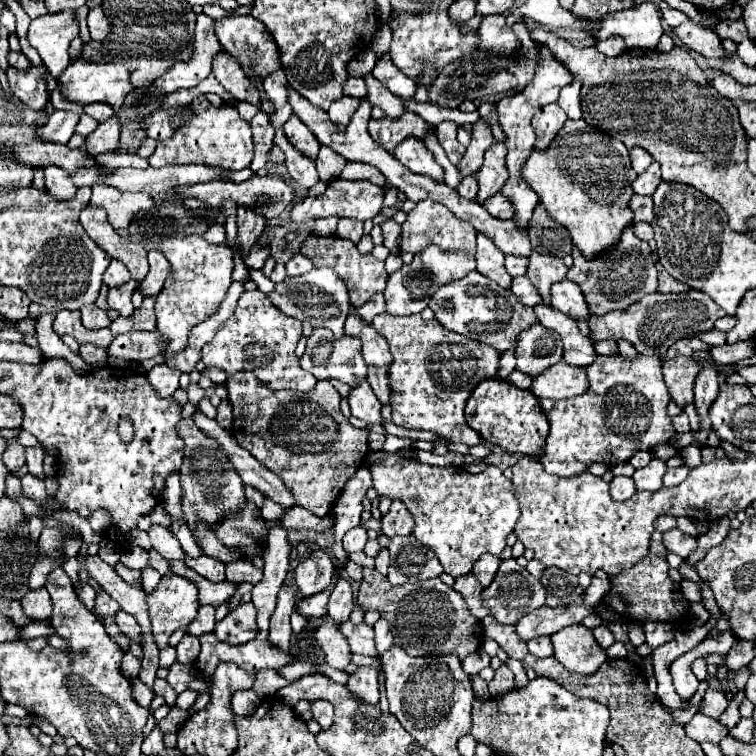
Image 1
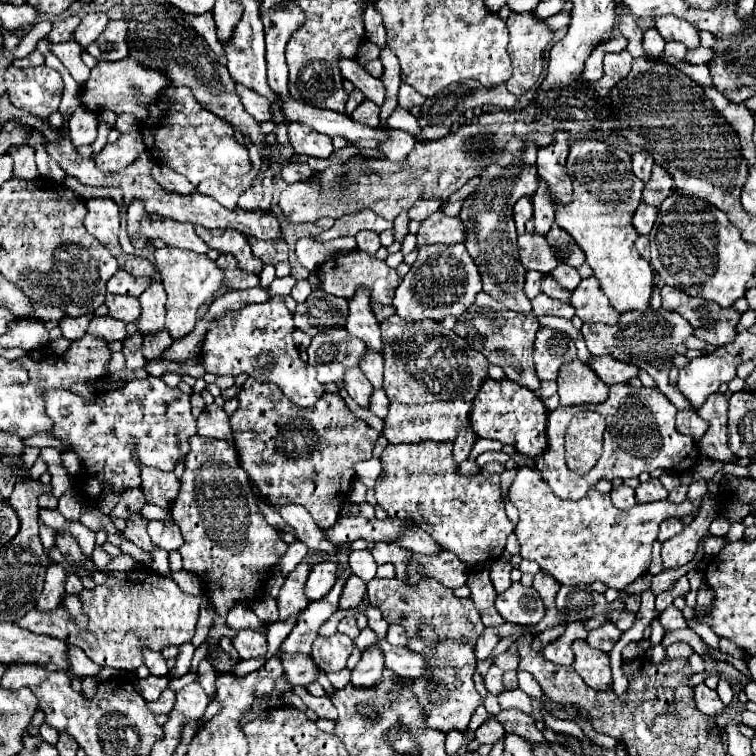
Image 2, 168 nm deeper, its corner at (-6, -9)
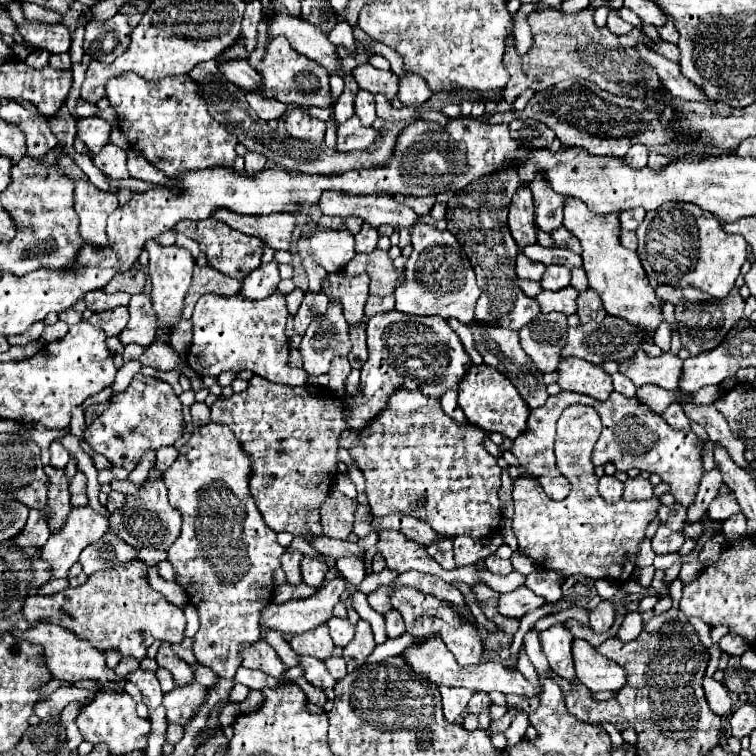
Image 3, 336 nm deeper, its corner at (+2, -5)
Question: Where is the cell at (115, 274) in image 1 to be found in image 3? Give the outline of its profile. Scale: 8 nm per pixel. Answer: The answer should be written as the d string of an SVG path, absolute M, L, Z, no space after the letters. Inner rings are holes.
M133 268L133 270L127 270L127 272L117 274L117 276L113 278L113 282L109 282L109 284L105 286L105 292L107 292L107 294L113 294L113 292L139 294L139 292L143 292L145 282L147 282L147 274L145 274L141 268Z

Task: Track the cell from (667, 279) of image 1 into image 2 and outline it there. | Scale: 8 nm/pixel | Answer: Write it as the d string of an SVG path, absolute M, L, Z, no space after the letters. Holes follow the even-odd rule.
M671 286L661 288L661 300L665 310L679 312L683 318L691 322L693 328L705 326L705 332L695 332L695 336L705 340L707 344L723 346L733 342L737 334L735 324L741 318L741 314L737 314L733 308L725 310L715 302L707 302L699 296L689 296Z

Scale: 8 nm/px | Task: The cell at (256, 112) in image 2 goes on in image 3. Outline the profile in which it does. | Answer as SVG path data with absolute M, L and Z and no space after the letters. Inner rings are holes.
M247 94L247 102L249 102L251 108L257 112L257 116L259 116L261 120L265 120L265 122L269 122L269 120L279 120L279 118L285 114L285 110L287 110L285 104L281 104L281 102L277 102L277 100L267 100L267 98L259 96L259 94Z

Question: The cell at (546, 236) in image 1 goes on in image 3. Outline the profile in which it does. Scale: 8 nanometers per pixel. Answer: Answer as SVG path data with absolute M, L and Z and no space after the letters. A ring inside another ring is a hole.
M567 228L555 230L551 238L555 240L555 244L557 244L559 248L569 248L569 250L573 250L575 254L581 254L581 244L579 244L579 240L577 240Z

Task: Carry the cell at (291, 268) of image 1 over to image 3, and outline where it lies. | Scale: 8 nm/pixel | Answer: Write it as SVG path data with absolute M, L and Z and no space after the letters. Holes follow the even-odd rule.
M295 288L291 294L287 294L287 310L289 310L289 314L291 316L295 316L297 314L297 310L299 310L299 306L301 306L301 300L303 300L303 292L299 290L299 288Z

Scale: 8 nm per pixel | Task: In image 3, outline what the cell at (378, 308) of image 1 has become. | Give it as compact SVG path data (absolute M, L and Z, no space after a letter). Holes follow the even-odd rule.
M369 296L367 304L365 304L365 316L371 318L371 316L375 316L375 314L389 312L389 310L393 310L393 304L395 304L395 298L393 298L393 296L385 296L385 298Z

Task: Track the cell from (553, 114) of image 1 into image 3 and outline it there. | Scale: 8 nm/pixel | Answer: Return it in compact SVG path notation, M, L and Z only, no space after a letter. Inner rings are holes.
M537 178L537 182L533 182L531 186L533 192L533 200L535 200L535 218L537 218L537 226L551 234L553 230L563 226L563 204L565 198L557 192L553 192L549 188L547 182L543 182L541 178Z

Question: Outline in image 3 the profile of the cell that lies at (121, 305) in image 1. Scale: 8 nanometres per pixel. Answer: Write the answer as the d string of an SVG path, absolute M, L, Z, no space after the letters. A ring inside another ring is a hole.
M93 290L93 292L85 294L85 302L87 302L87 308L91 312L105 312L105 310L113 310L117 306L127 306L129 298L131 296L125 294L125 292L107 294L103 290Z

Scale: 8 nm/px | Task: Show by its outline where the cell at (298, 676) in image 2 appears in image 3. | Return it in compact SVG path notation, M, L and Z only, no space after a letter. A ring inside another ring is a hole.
M301 658L301 666L305 668L305 678L317 686L317 688L333 688L337 684L337 680L329 674L329 670L325 668L325 664L317 658Z

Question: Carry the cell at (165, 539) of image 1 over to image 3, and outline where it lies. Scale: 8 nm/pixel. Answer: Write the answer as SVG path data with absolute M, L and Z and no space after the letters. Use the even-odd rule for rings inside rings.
M161 478L157 480L145 480L139 486L137 494L125 496L125 506L121 512L113 512L109 516L109 528L127 544L133 548L157 548L157 550L169 550L171 544L177 540L181 530L181 514L175 510L167 500L167 488Z

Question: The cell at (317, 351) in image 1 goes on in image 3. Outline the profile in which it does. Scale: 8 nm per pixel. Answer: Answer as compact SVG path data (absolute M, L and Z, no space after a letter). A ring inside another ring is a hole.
M331 300L323 318L311 322L307 334L303 336L299 348L303 358L303 368L309 376L327 374L331 358L347 356L349 350L351 350L349 324L341 314L341 304Z

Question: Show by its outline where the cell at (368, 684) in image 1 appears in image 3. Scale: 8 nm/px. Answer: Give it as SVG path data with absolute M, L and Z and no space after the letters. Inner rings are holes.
M359 620L355 626L355 638L343 648L343 658L347 662L347 670L353 672L359 666L365 664L365 658L373 652L375 642L373 642L373 630L369 622Z

